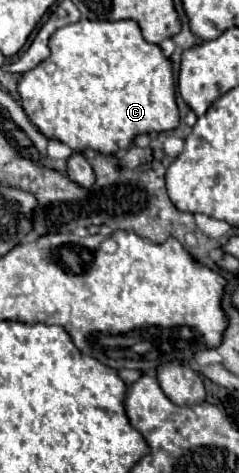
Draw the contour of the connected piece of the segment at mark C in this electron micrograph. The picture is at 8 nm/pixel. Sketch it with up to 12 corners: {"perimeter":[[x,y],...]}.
{"perimeter":[[80,19],[18,81],[46,139],[128,149],[178,127],[134,21]]}

